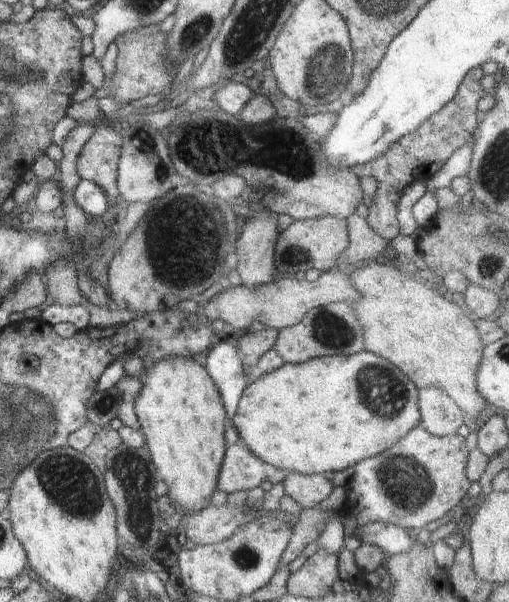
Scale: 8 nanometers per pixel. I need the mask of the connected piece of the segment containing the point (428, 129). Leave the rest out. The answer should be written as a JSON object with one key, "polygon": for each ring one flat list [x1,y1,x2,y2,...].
{"polygon":[[481,66,470,70,460,83,456,96,444,108,426,118,414,132,410,132,410,134,402,136,398,142,394,142,378,158,374,158,366,164,358,164,358,168,356,168,356,164,350,168,356,176,374,176,376,179,377,190,372,196,374,204,369,207,366,221,370,228,376,234,380,234,384,240,391,241,399,234,398,204,404,189,415,181,419,181,419,178,429,180,438,172,439,168,448,162,458,148,470,144,475,139,480,121,477,106,479,100,487,94,480,84,483,74]]}

